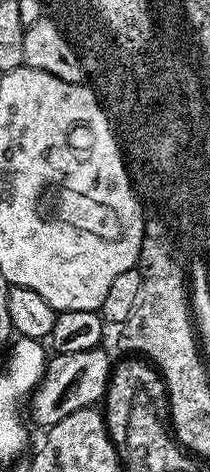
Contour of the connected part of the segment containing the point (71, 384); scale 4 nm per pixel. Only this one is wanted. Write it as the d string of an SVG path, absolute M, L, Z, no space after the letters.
M96 348L83 352L56 353L47 363L43 381L35 387L29 399L29 414L42 428L50 428L57 420L65 420L78 410L85 410L96 405L95 402L107 393L107 384L113 369L112 359L106 349Z

